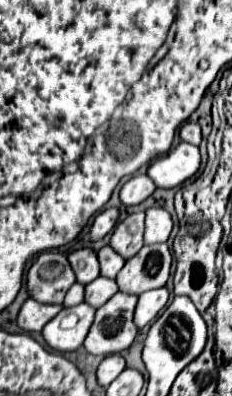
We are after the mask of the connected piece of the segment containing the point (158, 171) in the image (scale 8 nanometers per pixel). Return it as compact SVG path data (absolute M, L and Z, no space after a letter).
M180 143L176 149L158 157L150 169L148 177L162 189L172 189L182 185L200 169L200 151L196 145Z

